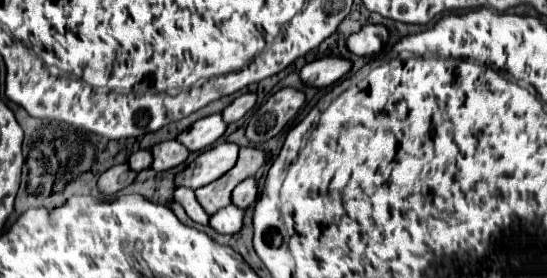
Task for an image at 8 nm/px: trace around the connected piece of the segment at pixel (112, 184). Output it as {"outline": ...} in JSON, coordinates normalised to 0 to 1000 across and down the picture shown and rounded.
{"outline":[[[216,590],[216,597],[201,604],[201,612],[194,612],[179,640],[179,691],[186,705],[208,705],[241,655],[245,647],[241,647],[241,619],[234,612],[234,590]]]}

